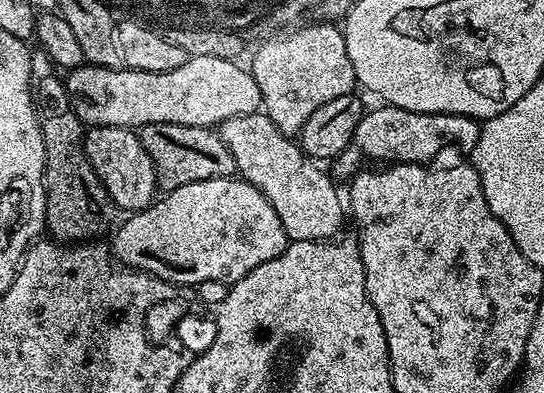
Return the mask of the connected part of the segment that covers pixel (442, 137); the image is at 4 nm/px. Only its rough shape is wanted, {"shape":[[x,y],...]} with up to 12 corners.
{"shape":[[383,103],[363,115],[353,147],[378,162],[429,165],[479,121]]}

